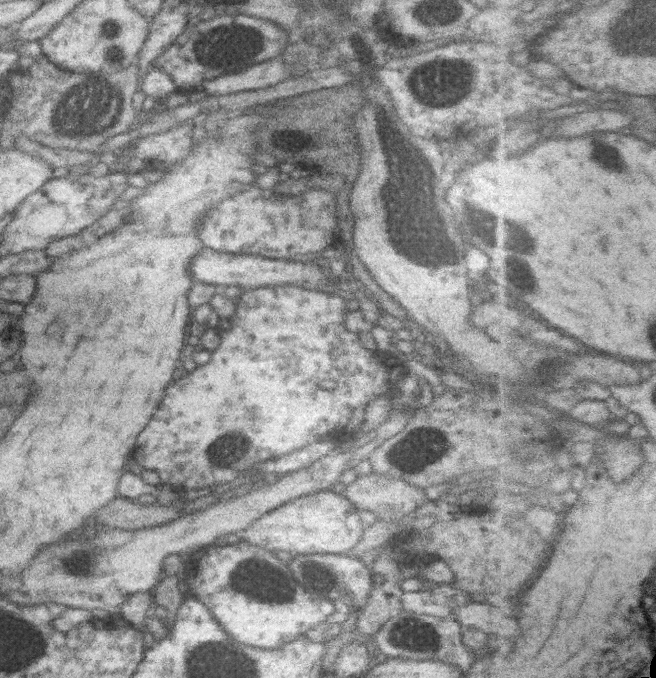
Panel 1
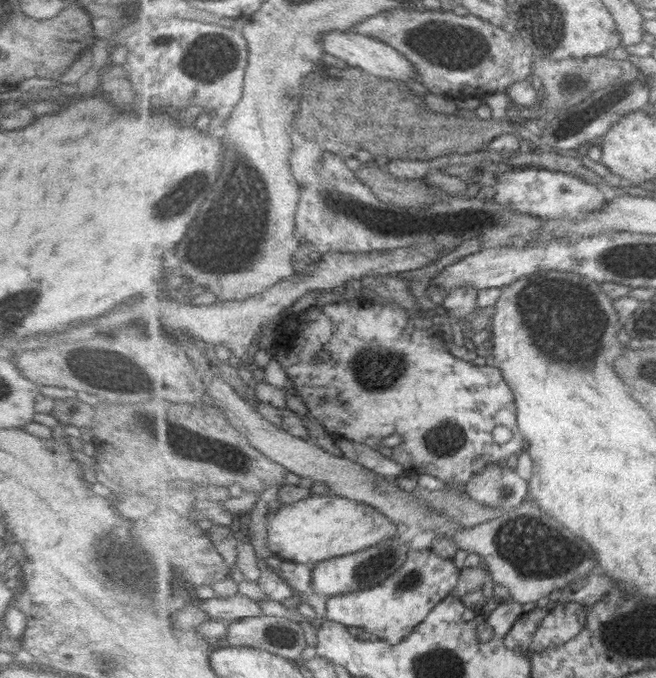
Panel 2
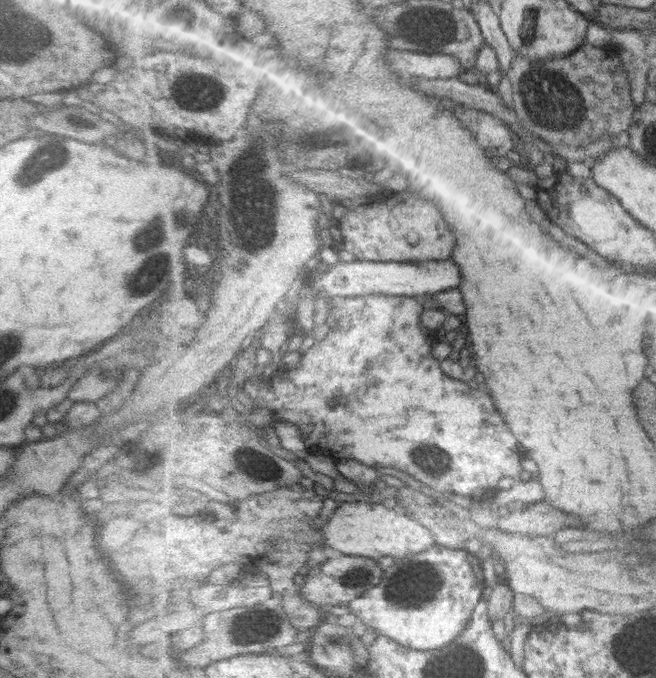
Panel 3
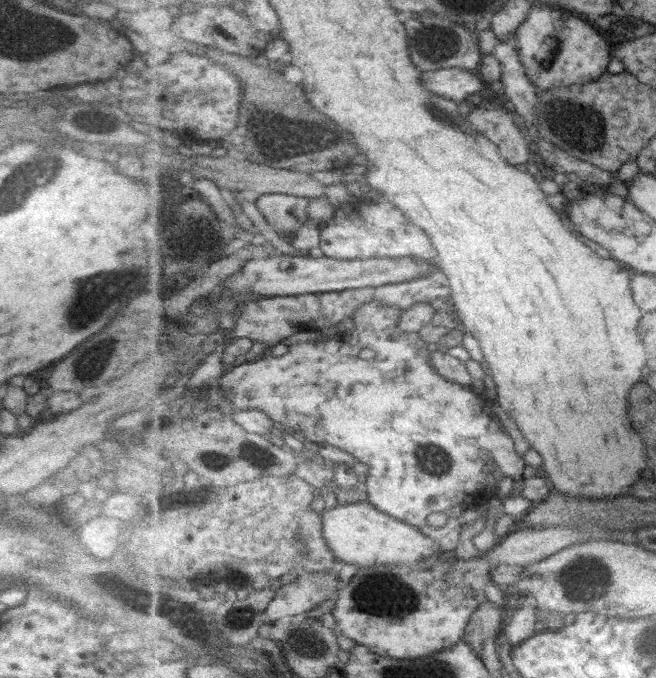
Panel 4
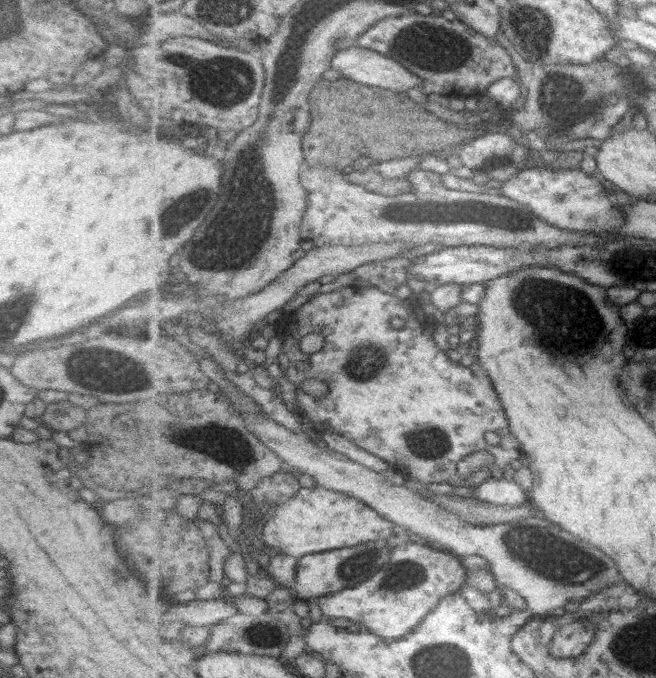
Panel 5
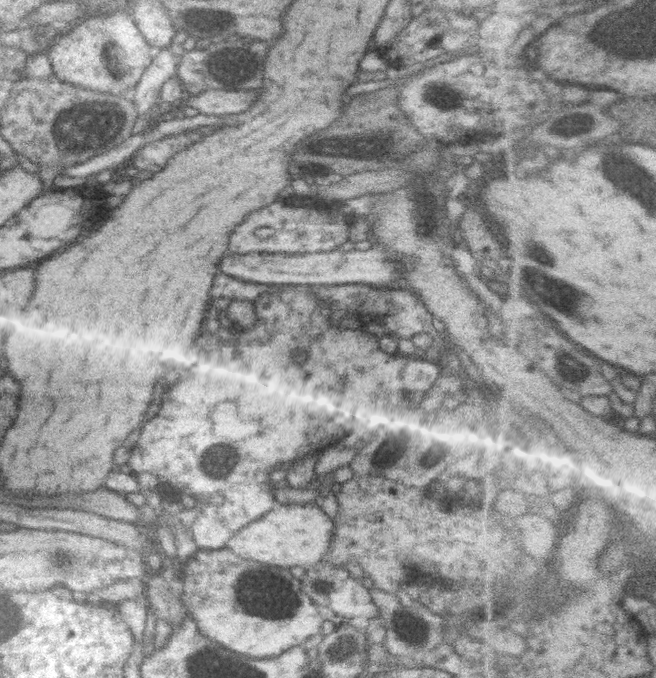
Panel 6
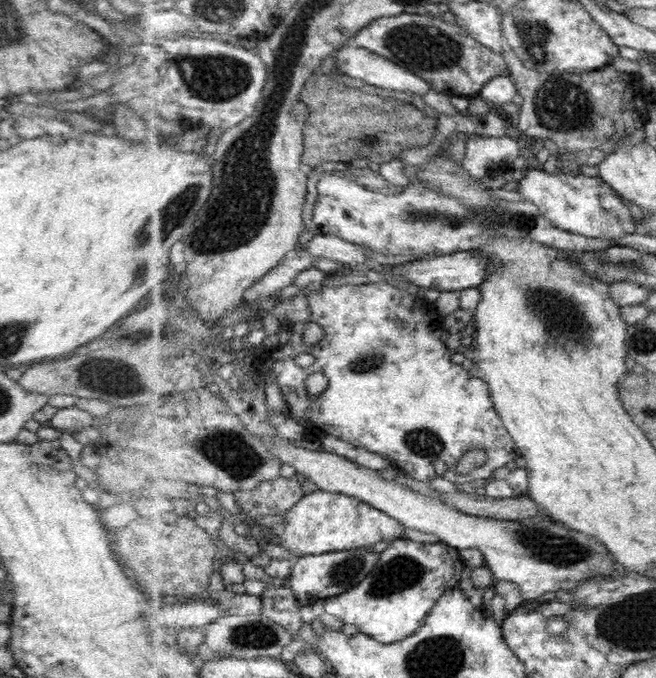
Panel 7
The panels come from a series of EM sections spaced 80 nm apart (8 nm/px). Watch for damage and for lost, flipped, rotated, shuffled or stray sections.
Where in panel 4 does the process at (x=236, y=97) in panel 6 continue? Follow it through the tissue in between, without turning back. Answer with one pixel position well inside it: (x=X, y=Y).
(x=457, y=85)

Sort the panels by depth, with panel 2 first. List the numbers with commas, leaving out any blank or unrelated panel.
2, 5, 7, 1, 3, 6, 4

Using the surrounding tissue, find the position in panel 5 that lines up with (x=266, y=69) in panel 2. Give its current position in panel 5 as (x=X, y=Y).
(x=280, y=93)

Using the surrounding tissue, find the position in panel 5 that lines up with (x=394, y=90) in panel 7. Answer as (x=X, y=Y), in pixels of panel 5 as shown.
(x=398, y=91)

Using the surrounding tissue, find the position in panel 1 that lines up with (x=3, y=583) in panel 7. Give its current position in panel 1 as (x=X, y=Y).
(x=652, y=586)

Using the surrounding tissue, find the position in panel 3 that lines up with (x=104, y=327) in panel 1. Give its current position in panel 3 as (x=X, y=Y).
(x=556, y=336)

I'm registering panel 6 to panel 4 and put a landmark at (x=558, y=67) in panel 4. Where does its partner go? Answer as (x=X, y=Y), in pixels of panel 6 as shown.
(x=103, y=77)

